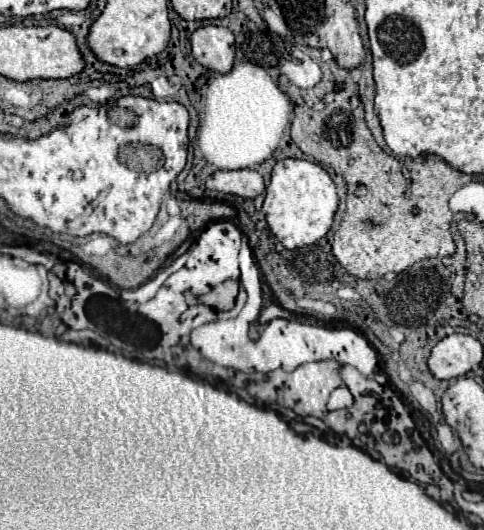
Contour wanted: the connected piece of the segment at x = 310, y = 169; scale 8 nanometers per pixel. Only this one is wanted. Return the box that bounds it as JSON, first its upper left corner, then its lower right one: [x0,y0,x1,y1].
[262,158,338,250]

